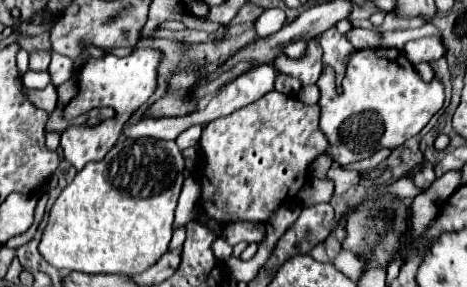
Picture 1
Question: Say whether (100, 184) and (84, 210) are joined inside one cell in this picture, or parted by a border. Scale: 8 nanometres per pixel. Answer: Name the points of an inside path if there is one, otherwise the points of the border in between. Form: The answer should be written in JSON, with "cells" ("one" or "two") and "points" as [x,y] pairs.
{"cells":"one","points":[[77,210]]}

